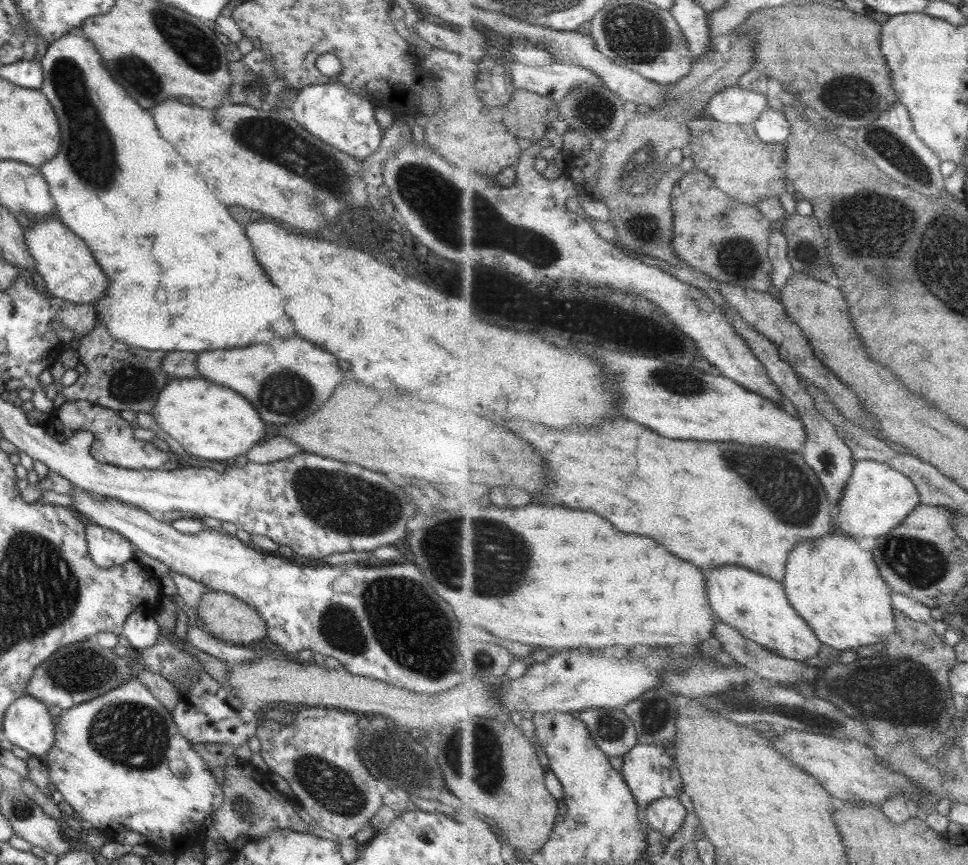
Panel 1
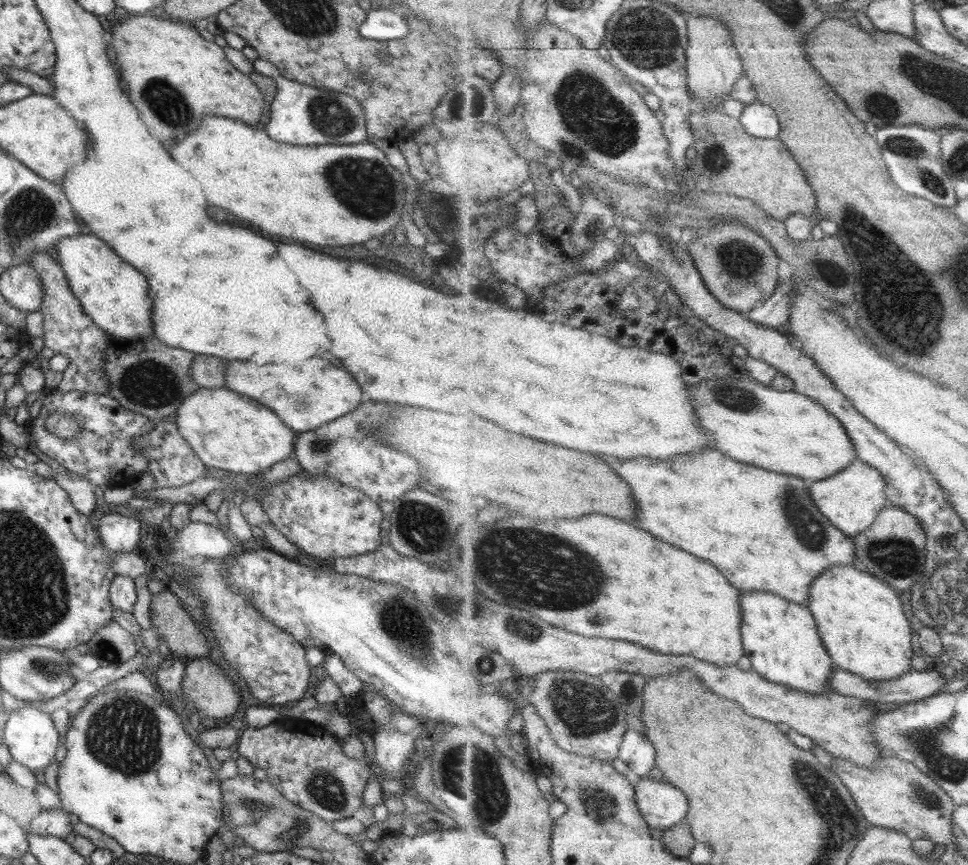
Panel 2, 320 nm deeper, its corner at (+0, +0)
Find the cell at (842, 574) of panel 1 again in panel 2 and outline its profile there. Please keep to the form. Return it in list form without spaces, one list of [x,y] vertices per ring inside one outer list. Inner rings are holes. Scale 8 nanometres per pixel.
[[[836,564],[815,579],[808,607],[816,618],[821,638],[832,655],[835,666],[873,682],[887,682],[912,671],[912,631],[921,629],[919,619],[914,616],[909,621],[905,616],[906,612],[901,602],[898,590],[872,573],[859,571],[852,564]]]

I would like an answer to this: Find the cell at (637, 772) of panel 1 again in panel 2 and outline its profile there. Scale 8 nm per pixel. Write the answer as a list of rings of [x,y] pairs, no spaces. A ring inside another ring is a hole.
[[[628,729],[620,746],[620,759],[627,764],[632,776],[645,777],[657,767],[657,750],[645,732]]]

